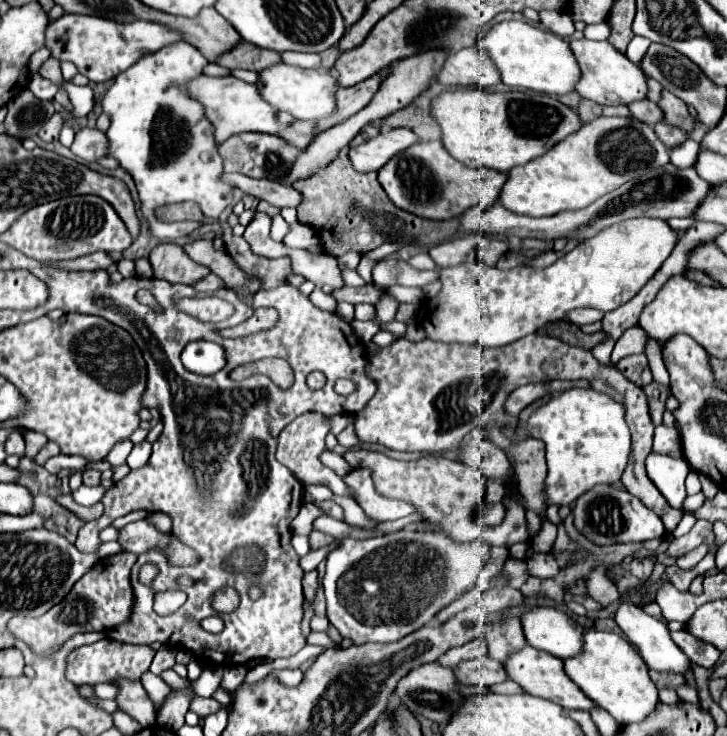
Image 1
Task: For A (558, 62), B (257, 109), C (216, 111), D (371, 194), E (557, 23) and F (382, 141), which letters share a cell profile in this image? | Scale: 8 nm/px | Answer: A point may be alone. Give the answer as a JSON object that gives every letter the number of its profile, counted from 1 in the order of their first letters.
{"A":1,"B":2,"C":2,"D":3,"E":4,"F":5}

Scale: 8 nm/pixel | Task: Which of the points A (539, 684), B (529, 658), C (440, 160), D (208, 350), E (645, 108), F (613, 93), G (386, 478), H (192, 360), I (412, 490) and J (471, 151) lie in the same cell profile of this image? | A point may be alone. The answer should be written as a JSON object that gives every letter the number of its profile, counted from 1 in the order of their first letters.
{"A":1,"B":1,"C":2,"D":3,"E":4,"F":5,"G":6,"H":3,"I":6,"J":7}

